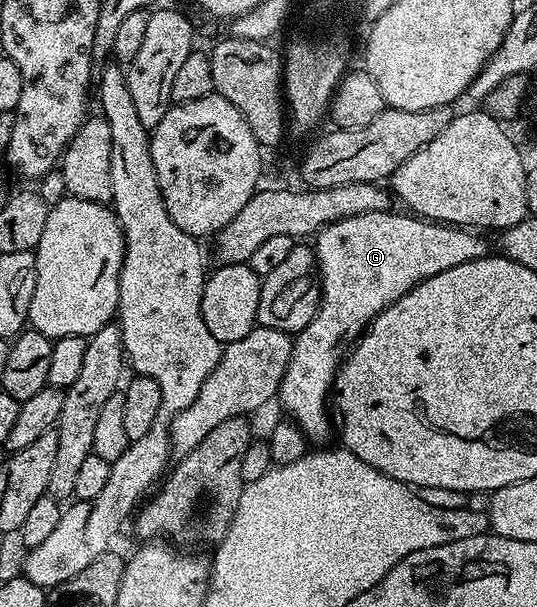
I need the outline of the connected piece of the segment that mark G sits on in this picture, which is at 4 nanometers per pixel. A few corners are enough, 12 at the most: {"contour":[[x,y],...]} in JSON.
{"contour":[[392,209],[314,236],[319,307],[277,403],[312,444],[347,352],[478,230]]}

